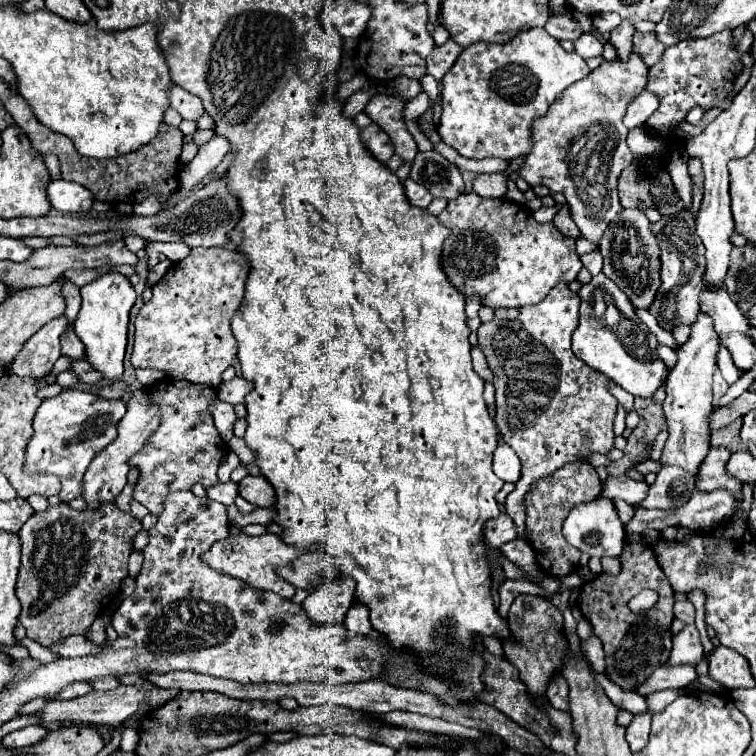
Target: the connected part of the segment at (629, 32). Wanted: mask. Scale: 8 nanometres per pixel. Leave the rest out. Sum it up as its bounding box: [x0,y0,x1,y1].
[610,20,634,60]

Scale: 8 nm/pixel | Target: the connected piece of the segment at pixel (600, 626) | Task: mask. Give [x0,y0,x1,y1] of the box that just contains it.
[576,542,674,690]

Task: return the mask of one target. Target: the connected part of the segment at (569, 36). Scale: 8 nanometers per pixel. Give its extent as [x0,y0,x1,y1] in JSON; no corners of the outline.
[544,12,582,40]

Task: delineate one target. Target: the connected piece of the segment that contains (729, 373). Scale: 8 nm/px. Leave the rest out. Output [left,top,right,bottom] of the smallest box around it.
[718,346,739,386]

